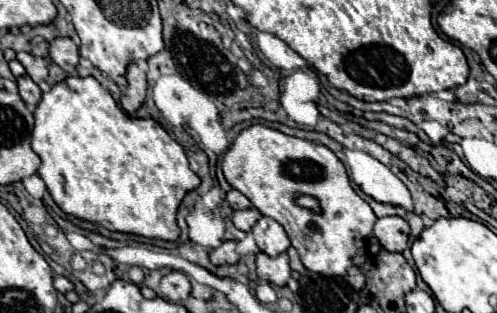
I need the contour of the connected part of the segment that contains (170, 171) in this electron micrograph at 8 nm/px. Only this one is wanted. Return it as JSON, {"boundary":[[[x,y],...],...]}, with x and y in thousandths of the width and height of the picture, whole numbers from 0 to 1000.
{"boundary":[[[187,243],[137,246],[87,300],[70,351],[62,473],[82,505],[82,530],[74,543],[78,562],[131,684],[203,716],[227,741],[320,767],[360,760],[360,652],[376,613],[400,594],[400,569],[380,537],[372,479],[308,377],[272,377],[247,358],[223,300]]]}

